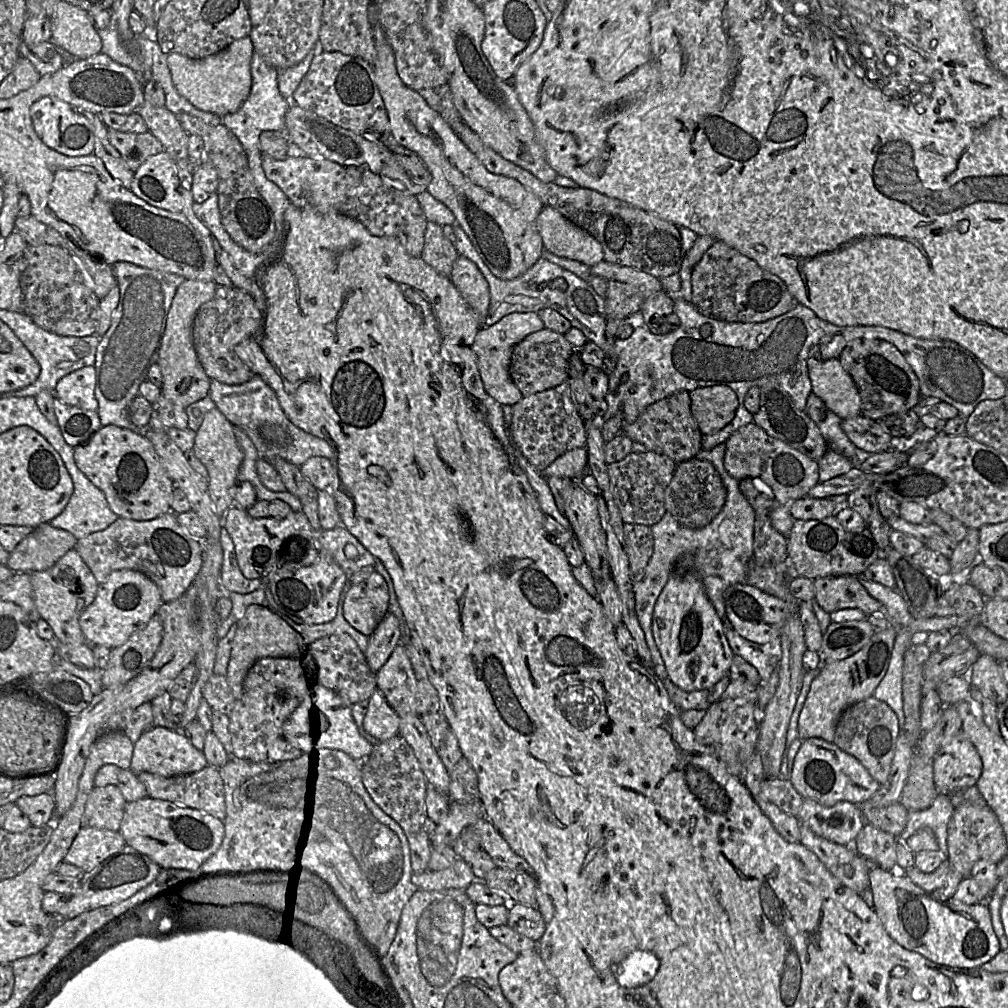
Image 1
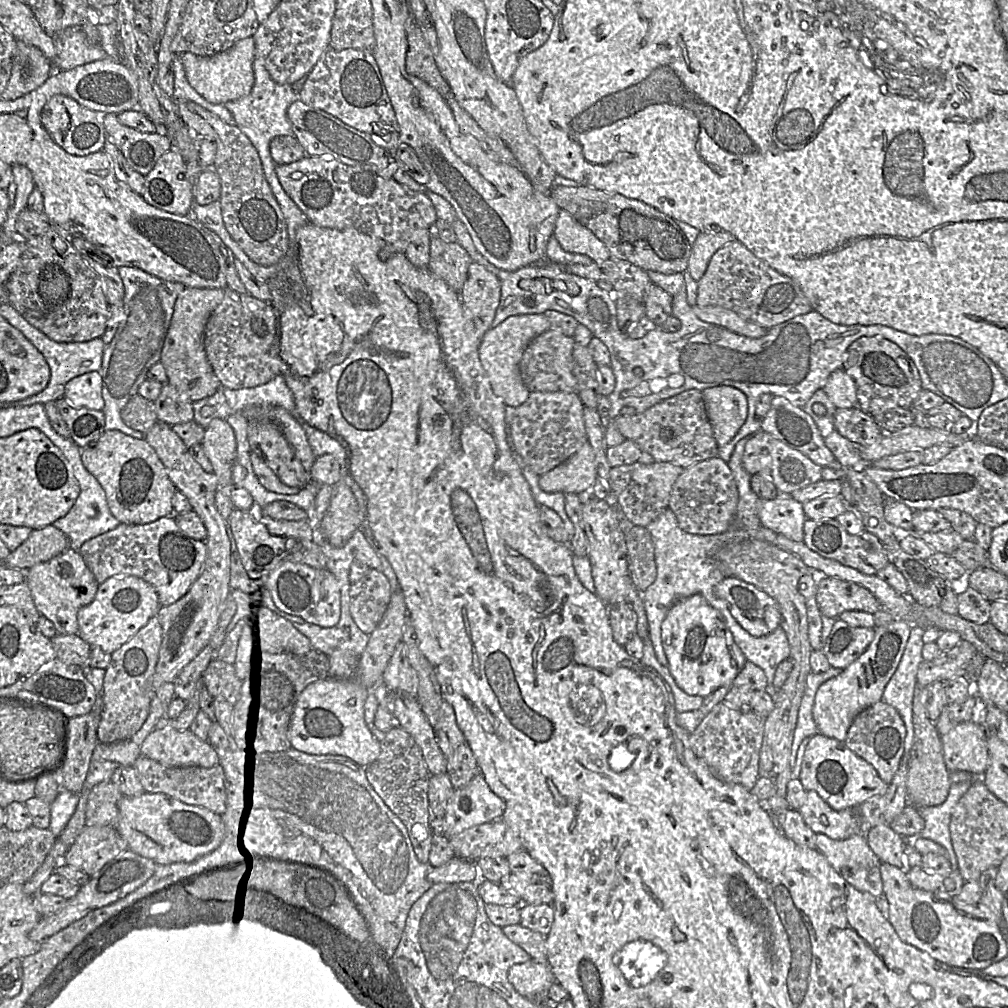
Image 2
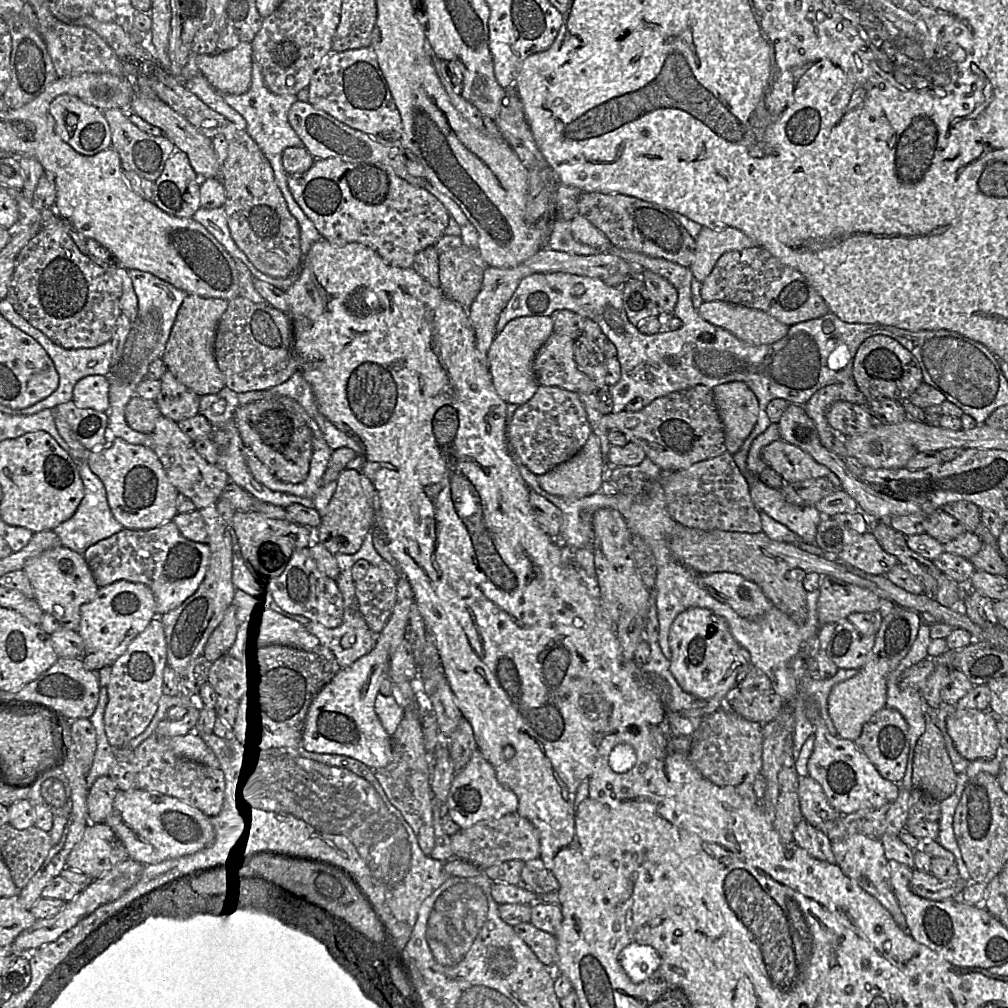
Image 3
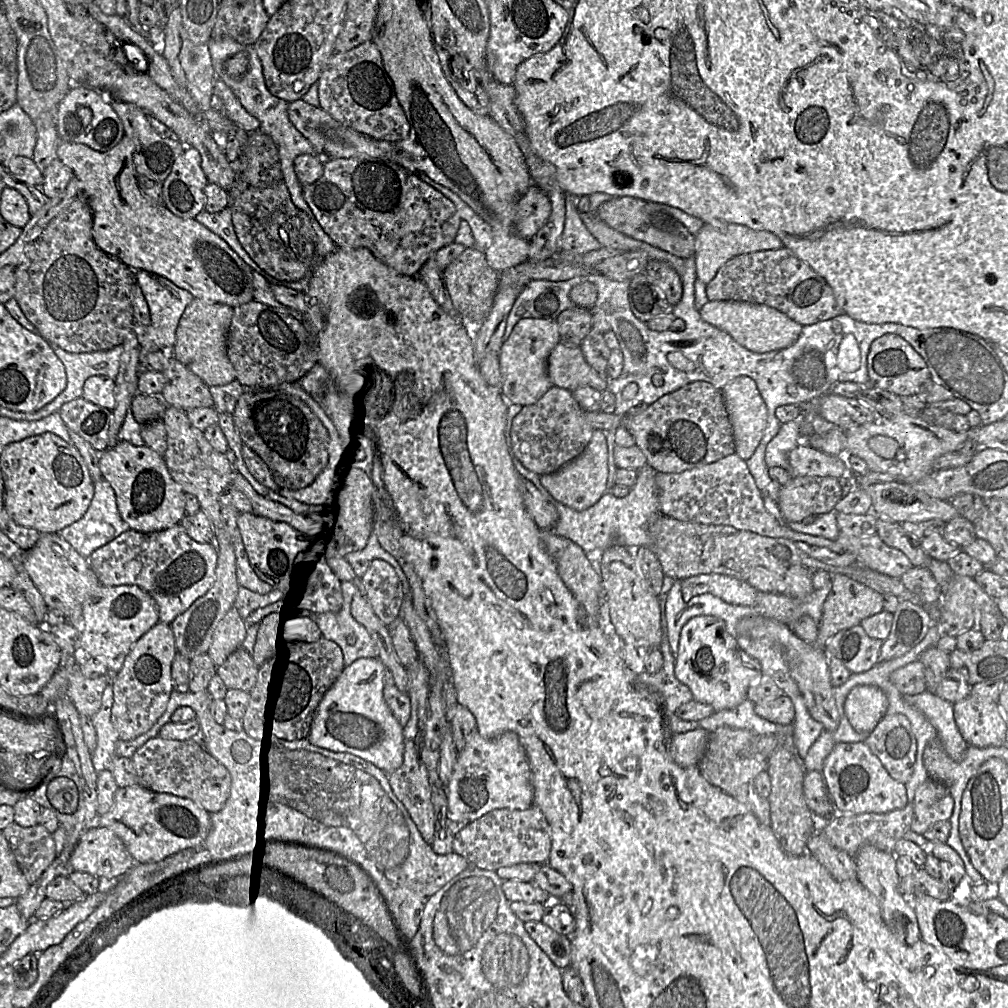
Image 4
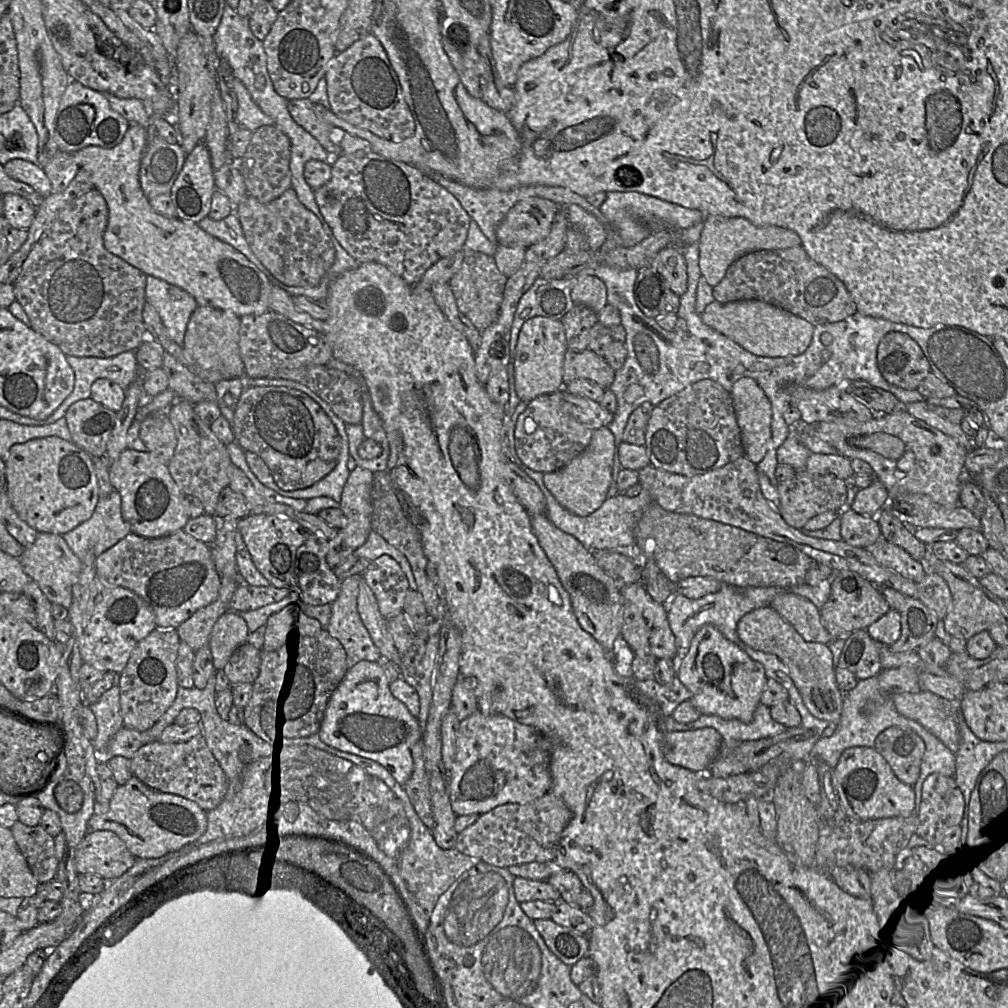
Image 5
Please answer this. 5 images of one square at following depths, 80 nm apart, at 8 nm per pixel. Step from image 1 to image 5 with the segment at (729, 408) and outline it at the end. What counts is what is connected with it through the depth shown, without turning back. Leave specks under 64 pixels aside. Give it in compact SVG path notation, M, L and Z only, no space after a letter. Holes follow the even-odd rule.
M749 377L738 379L733 384L730 395L741 431L744 456L757 465L770 446L771 403L756 381Z

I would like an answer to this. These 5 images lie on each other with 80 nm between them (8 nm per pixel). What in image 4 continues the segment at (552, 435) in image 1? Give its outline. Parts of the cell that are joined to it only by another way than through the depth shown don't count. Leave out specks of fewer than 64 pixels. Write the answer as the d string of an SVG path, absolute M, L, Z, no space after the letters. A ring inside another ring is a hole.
M553 385L535 403L523 406L515 416L510 431L511 446L521 464L541 476L554 473L577 458L588 445L593 432L585 411L572 393Z

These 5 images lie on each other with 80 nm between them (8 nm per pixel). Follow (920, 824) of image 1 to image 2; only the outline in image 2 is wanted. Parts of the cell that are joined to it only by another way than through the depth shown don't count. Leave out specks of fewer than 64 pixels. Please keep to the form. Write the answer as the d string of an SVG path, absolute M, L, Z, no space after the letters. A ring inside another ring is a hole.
M977 777L974 781L953 784L950 788L947 799L940 805L916 808L918 814L925 822L924 829L918 834L918 836L920 838L930 839L943 846L947 851L947 858L951 863L953 870L958 870L958 864L950 836L949 826L951 816L960 798L970 786L980 778L981 777Z

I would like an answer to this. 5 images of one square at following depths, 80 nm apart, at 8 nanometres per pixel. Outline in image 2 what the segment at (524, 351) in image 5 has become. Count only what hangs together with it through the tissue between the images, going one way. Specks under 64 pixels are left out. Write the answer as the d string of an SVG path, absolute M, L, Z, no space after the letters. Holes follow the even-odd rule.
M543 314L513 315L487 330L481 338L478 349L479 359L488 375L494 394L501 397L506 405L516 408L530 395L530 391L522 381L519 362L529 343L550 329L550 322Z

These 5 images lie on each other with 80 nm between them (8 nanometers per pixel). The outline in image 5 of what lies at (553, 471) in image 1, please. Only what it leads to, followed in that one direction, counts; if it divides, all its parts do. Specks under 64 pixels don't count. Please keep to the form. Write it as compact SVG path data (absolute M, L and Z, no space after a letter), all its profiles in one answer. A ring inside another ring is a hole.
M608 427L594 430L587 448L563 468L544 473L543 482L559 504L578 516L588 516L607 499L613 470L614 436Z

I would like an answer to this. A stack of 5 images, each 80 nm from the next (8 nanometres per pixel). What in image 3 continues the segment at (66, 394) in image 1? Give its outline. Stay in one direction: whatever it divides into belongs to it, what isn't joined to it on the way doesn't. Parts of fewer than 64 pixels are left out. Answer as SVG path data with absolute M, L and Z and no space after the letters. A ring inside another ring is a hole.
M104 375L81 378L73 388L72 401L79 408L106 412L109 407L109 383Z

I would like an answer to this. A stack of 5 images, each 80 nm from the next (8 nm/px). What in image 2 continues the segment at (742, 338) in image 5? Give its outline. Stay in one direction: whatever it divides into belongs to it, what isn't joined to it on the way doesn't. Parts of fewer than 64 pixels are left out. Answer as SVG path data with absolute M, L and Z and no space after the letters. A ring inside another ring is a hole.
M695 305L692 309L700 320L726 328L748 338L761 338L767 333L766 328L720 306L701 307Z

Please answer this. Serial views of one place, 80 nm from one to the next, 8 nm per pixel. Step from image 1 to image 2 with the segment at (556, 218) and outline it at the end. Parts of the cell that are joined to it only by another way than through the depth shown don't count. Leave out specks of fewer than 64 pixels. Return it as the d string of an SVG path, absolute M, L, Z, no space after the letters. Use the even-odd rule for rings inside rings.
M563 209L559 210L553 235L566 252L584 254L593 261L610 258L605 244Z

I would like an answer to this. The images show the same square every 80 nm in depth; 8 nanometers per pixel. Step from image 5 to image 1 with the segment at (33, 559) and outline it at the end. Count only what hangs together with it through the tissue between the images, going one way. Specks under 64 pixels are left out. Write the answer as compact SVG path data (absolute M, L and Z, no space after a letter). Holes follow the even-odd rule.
M75 548L69 550L51 568L30 574L36 609L40 618L51 626L56 641L62 644L85 643L79 617L95 599L98 582Z

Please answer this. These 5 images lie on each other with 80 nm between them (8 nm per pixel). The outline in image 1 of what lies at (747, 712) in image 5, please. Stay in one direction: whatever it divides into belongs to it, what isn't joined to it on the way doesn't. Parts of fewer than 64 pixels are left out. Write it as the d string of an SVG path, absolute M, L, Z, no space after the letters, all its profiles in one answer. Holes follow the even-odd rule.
M691 557L683 558L680 564L681 569L685 572L674 573L670 576L655 603L652 615L652 633L664 661L667 675L677 687L688 692L710 690L727 675L734 653L726 638L723 622L706 597L703 583L690 571Z

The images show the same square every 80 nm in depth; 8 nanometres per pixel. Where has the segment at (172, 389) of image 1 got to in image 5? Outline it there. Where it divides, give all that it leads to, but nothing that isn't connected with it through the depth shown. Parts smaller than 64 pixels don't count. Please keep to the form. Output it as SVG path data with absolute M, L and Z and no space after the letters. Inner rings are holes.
M199 305L192 313L182 347L204 369L219 371L224 379L244 376L244 364L239 351L240 317L232 312Z

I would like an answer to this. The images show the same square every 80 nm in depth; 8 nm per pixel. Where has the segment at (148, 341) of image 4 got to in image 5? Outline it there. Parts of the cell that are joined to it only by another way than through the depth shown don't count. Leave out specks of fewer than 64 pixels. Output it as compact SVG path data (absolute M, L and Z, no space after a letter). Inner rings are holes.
M147 275L146 302L159 314L169 337L182 346L188 321L199 306L194 297L178 286Z

